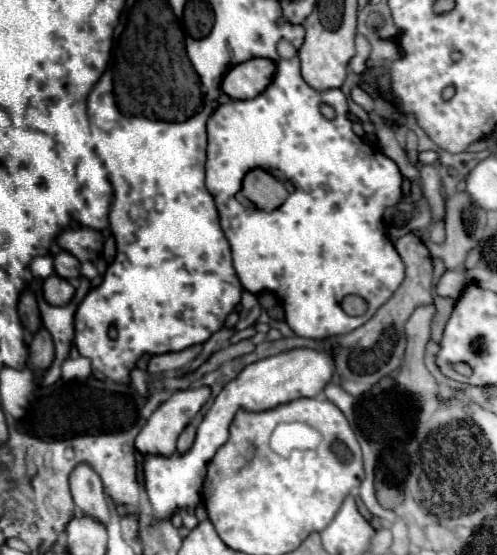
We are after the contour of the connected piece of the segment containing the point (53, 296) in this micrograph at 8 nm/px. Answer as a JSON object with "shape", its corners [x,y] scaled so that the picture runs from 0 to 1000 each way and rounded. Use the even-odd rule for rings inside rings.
{"shape":[[[101,495],[89,506],[85,524],[89,524],[89,539],[101,550],[133,550],[149,532],[149,517],[133,503],[125,503],[117,495]]]}

